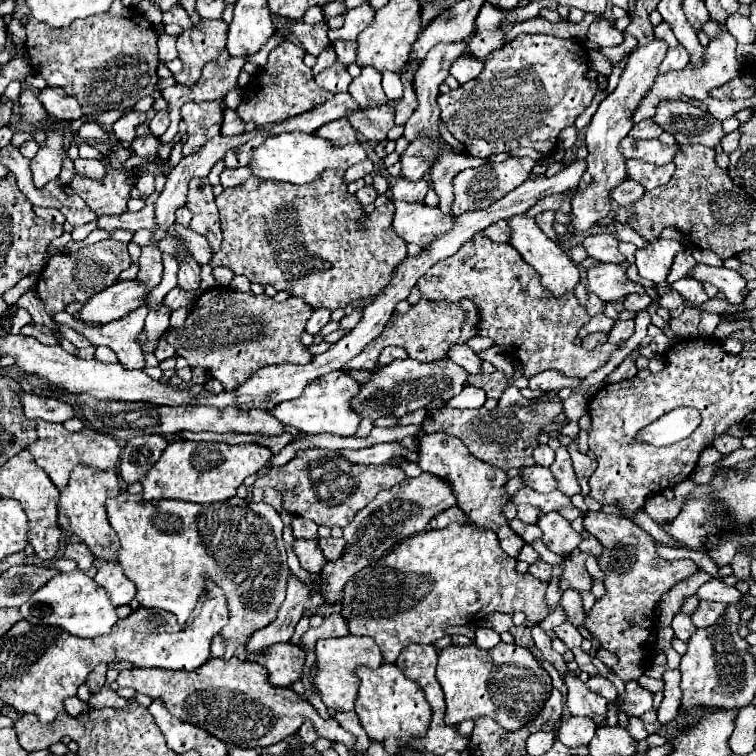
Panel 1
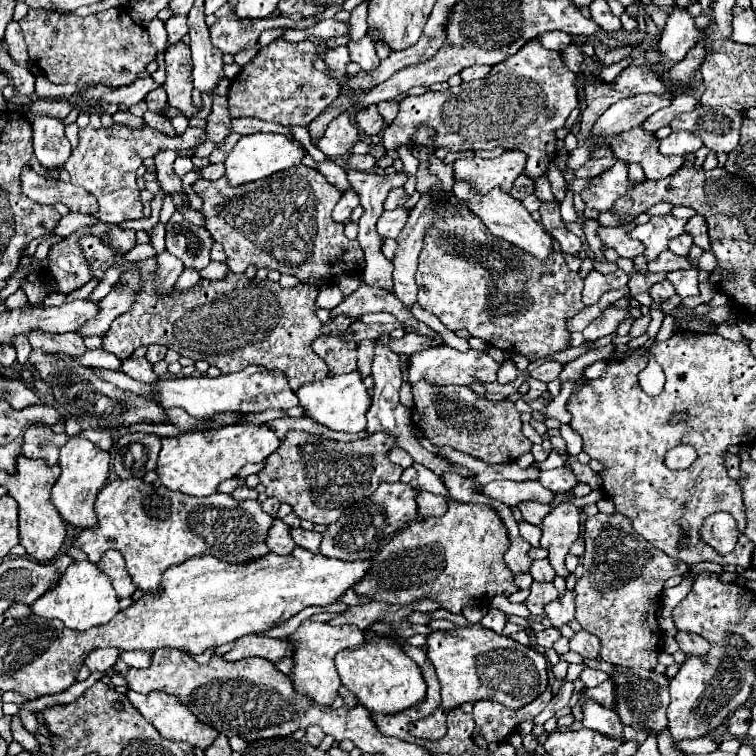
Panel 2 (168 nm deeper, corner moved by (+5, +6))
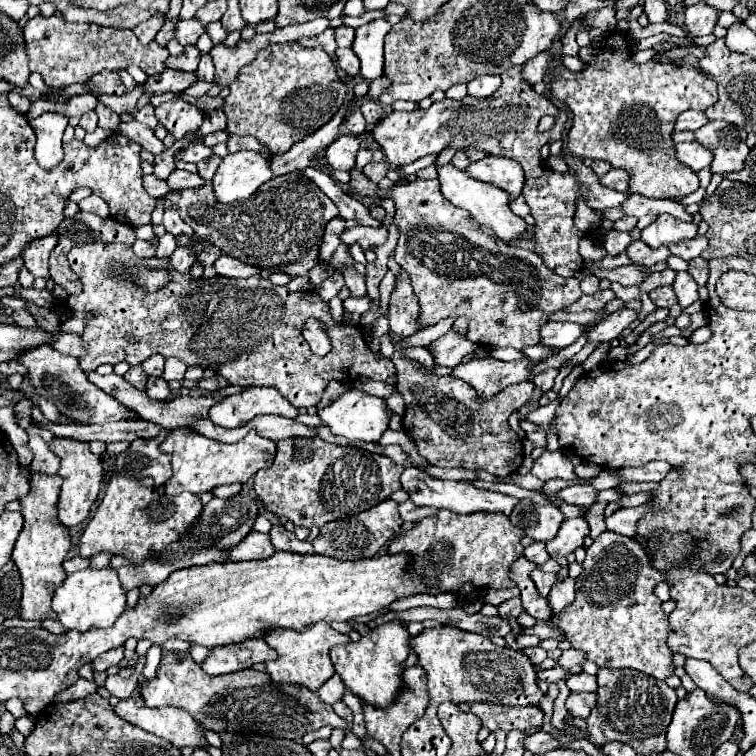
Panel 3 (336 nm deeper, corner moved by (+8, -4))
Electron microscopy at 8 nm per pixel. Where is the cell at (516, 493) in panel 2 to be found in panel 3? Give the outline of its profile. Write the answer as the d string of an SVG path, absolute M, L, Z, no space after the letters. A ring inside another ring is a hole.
M406 468L400 476L402 488L408 492L410 500L416 506L432 506L432 508L446 508L456 514L472 514L472 512L502 512L510 514L512 508L518 504L516 498L500 494L500 492L490 492L484 488L476 488L470 482L450 482L450 480L440 480L434 478L426 472L420 472L418 468Z

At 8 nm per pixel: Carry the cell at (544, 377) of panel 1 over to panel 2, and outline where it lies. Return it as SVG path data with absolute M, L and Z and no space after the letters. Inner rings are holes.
M549 360L549 362L543 362L543 364L539 364L539 366L535 366L531 372L529 372L529 378L537 378L537 380L541 380L541 382L551 382L551 380L555 380L557 378L557 374L561 372L561 364L559 362L553 362L553 360Z

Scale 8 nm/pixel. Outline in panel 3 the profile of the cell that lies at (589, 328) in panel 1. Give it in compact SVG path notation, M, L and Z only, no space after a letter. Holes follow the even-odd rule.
M548 322L540 328L540 342L542 346L554 346L554 348L566 348L576 342L578 336L582 336L584 326L574 322Z

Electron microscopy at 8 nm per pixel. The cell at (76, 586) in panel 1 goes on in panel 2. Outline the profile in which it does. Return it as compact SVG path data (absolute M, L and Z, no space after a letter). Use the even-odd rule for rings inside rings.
M89 560L73 562L61 580L53 584L35 604L29 606L33 614L45 616L45 618L59 618L67 628L73 630L89 630L93 626L107 624L117 612L119 612L119 600L111 586L111 580Z

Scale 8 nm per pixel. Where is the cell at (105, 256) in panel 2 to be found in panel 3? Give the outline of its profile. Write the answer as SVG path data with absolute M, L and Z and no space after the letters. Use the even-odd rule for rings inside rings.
M88 244L88 246L76 246L70 250L68 260L72 262L72 270L82 278L84 292L78 296L68 296L64 304L72 312L88 312L92 314L92 320L84 328L84 350L86 354L80 356L80 368L84 372L96 370L100 364L115 364L128 362L130 366L140 365L152 354L162 354L164 358L176 356L188 366L202 366L202 368L214 368L220 376L228 378L234 386L272 386L284 394L284 398L290 400L292 406L296 408L310 408L316 406L322 398L324 388L328 386L330 380L338 382L352 382L358 376L366 376L372 380L386 382L390 376L394 376L394 366L392 360L384 358L382 354L372 354L368 350L366 336L360 326L352 324L338 324L332 314L328 304L318 296L318 292L290 292L286 286L276 286L268 278L262 276L252 276L246 280L234 280L234 278L224 278L224 276L214 276L214 278L192 278L190 274L180 274L176 270L172 272L172 282L154 294L148 294L140 288L136 288L132 282L120 276L108 274L114 264L128 264L128 266L154 266L154 268L172 268L170 258L138 258L132 252L132 246L124 244ZM308 316L314 318L326 318L326 328L328 336L332 338L332 352L324 358L316 358L308 346L308 342L302 336L302 326ZM126 334L134 334L136 342L126 342Z

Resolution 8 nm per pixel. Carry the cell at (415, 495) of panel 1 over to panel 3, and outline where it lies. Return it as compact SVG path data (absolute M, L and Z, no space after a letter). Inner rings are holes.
M388 498L362 514L342 520L332 520L320 526L320 534L312 540L312 546L316 554L324 554L338 560L360 560L360 558L376 556L380 548L398 534L402 534L402 518L398 514L398 504Z

